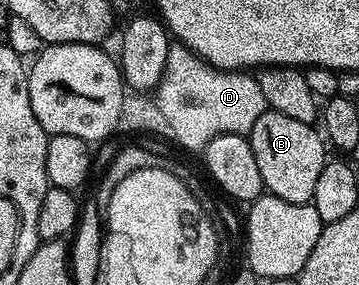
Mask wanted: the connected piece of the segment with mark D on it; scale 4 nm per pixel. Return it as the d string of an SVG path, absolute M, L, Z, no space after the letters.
M171 44L165 71L155 93L160 107L173 129L173 140L186 149L205 150L216 135L240 133L249 135L256 119L268 111L266 100L258 86L257 76L246 71L223 71L202 61L183 45Z

